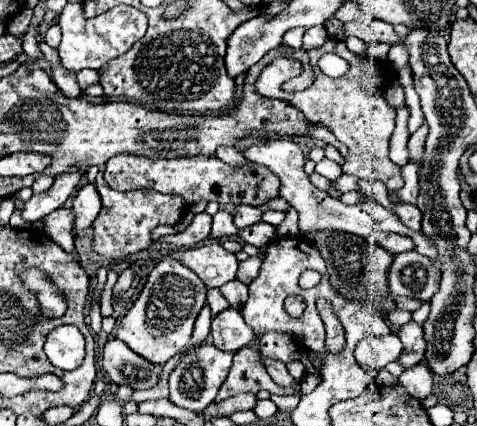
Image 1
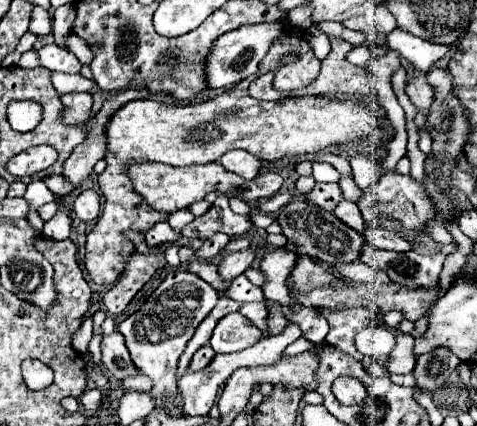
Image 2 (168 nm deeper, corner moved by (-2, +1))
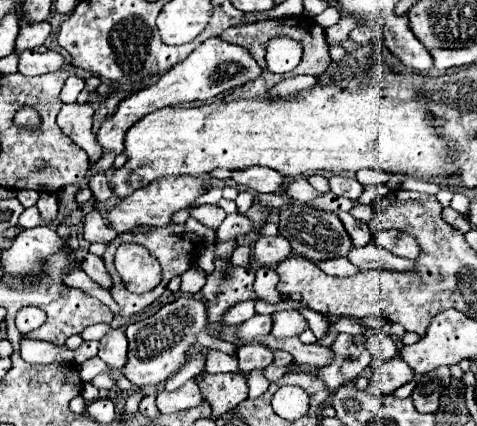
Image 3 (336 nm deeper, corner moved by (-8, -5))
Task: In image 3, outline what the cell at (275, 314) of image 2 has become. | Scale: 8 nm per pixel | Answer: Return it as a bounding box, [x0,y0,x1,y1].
[254,268,280,304]

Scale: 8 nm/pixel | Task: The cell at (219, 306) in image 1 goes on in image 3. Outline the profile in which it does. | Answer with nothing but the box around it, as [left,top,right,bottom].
[224,302,256,324]

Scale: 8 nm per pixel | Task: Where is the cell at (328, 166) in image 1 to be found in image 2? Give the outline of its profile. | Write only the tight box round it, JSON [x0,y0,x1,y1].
[312,162,340,182]

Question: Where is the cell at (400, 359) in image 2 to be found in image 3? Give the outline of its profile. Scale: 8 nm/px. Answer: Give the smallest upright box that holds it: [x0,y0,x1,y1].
[366,356,414,396]

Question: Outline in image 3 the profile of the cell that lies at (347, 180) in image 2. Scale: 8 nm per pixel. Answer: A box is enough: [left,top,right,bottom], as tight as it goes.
[350,204,372,222]

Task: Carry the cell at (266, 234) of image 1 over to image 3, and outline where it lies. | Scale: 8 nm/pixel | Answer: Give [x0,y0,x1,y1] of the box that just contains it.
[180,268,206,294]

